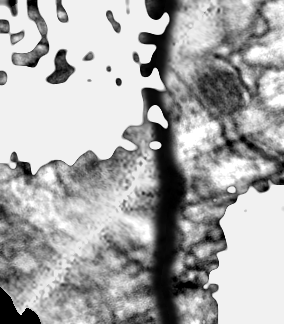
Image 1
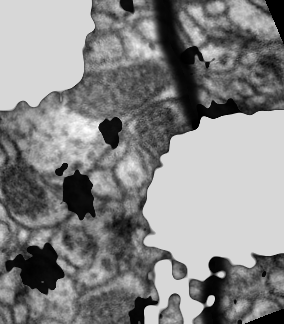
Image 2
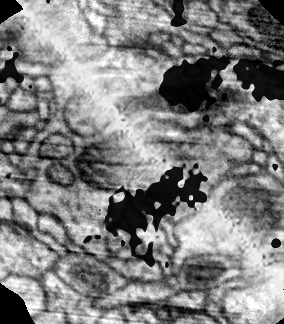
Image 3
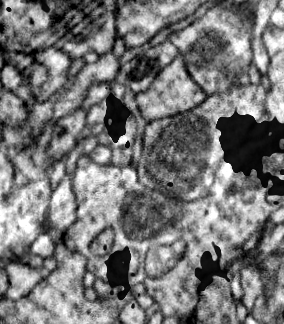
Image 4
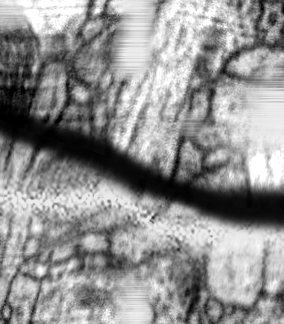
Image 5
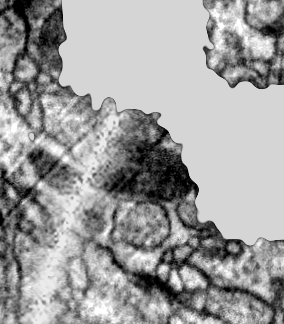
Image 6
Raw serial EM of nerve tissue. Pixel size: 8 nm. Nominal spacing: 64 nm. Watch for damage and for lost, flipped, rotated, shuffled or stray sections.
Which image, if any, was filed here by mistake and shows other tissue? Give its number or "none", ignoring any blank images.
5

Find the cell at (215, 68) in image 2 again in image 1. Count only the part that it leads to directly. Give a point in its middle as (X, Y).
(23, 261)

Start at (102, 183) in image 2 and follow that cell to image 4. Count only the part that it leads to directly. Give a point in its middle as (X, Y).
(101, 155)

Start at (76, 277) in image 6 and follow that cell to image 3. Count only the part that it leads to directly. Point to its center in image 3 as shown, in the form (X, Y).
(97, 21)

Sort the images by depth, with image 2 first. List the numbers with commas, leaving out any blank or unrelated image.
2, 1, 6, 3, 4

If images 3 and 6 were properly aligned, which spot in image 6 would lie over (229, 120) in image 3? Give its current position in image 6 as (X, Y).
(34, 127)

